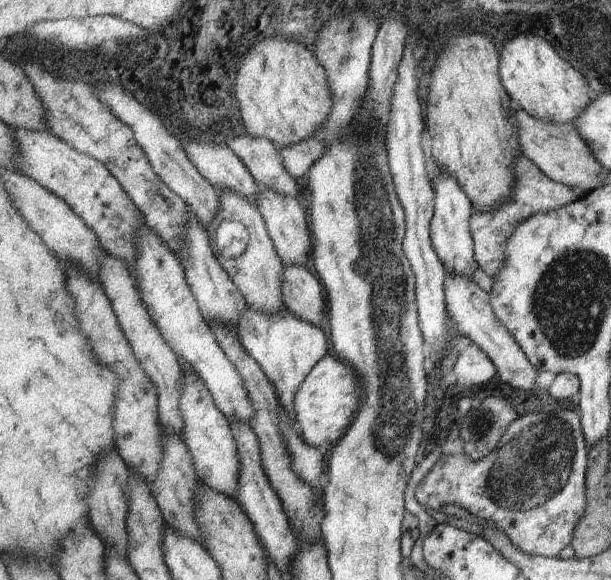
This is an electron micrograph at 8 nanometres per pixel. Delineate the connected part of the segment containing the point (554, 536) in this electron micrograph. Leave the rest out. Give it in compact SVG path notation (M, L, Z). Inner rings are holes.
M564 410L561 412L550 411L543 413L530 413L520 417L514 421L510 428L503 434L500 444L490 453L484 460L474 461L466 456L466 453L459 454L442 454L441 457L435 462L434 466L427 472L425 477L417 484L415 491L415 500L426 508L432 508L439 511L442 506L459 506L464 508L471 515L479 517L482 521L487 521L493 527L502 529L511 538L511 541L520 550L526 554L537 557L555 557L562 548L566 548L571 544L574 538L575 527L585 512L586 496L584 496L584 468L586 468L586 448L582 444L582 432L580 432L580 425L578 424L579 416L576 411Z

